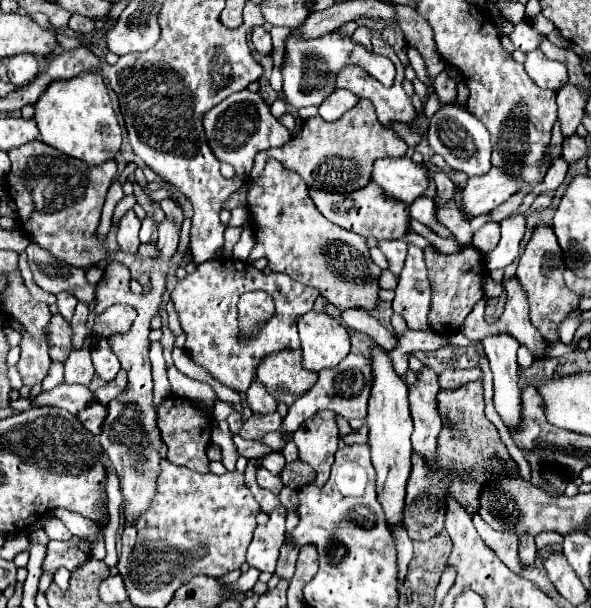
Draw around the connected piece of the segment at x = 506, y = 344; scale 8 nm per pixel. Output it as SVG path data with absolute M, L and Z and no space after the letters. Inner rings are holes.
M501 332L497 336L483 338L481 344L485 348L485 354L493 370L495 410L509 428L515 428L515 424L519 424L519 412L521 412L521 386L517 374L519 366L515 356L519 342L507 332Z

